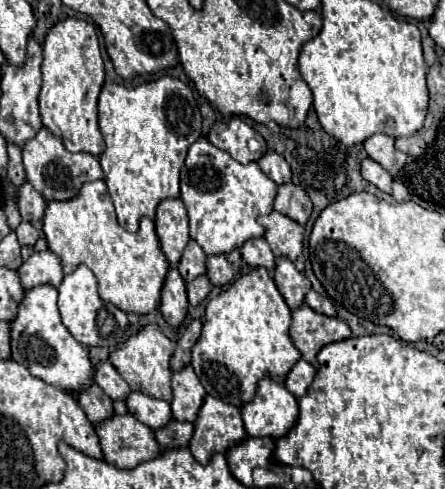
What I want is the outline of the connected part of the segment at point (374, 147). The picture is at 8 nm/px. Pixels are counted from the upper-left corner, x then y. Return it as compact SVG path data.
M374 134L372 138L368 138L364 142L364 148L368 152L368 156L372 160L376 160L382 168L386 168L390 174L394 174L394 168L396 168L396 174L404 168L408 156L400 150L394 152L394 138L386 136L386 134Z

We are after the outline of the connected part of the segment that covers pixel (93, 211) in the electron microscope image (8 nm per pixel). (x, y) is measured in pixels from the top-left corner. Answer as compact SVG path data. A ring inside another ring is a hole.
M104 180L86 182L82 186L80 194L72 200L48 202L48 208L44 214L44 236L48 240L48 248L62 258L64 274L70 274L72 270L76 270L78 264L86 264L94 272L94 276L98 280L98 288L100 288L100 298L104 302L114 304L116 308L120 308L126 314L130 314L130 312L148 314L160 306L160 292L162 292L166 274L170 270L170 262L164 258L164 252L160 250L156 226L150 218L142 218L140 230L136 234L126 232L116 220L112 198L108 194Z

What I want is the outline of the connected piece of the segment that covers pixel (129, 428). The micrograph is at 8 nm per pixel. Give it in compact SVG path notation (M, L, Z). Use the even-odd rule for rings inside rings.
M114 414L98 424L96 432L100 436L104 460L112 462L112 466L132 468L148 458L156 458L162 450L154 438L154 430L138 422L132 414Z

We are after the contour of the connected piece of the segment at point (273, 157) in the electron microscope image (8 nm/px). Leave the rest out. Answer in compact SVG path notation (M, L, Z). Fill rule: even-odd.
M268 150L268 152L258 160L258 166L260 166L260 170L262 170L268 178L272 178L276 184L290 182L290 178L292 178L292 170L290 170L288 162L286 162L280 154L276 154L274 150Z

